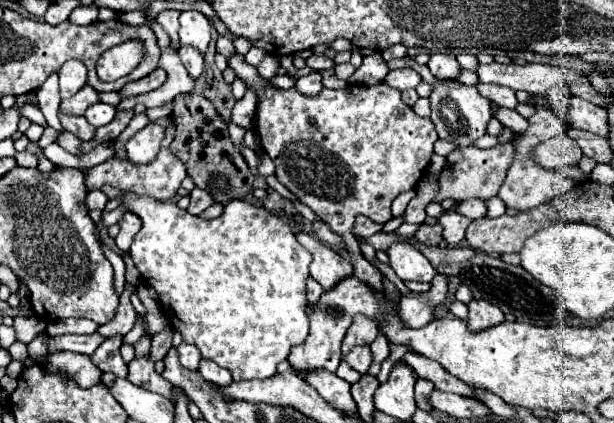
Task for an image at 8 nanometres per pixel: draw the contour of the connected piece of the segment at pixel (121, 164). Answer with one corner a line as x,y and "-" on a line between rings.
162,149
156,157
156,161
148,163
148,165
134,165
130,163
128,159
126,161
120,161
116,157
108,159
106,163
100,163
96,167
92,167
90,171
84,173
86,177
86,187
88,191
92,189
100,189
104,183
110,183
112,187
116,189
122,189
122,191
132,191
136,195
142,195
142,197
152,197
156,201
172,201
176,195
178,195
178,189
180,189
180,183
182,179
186,177
186,167
184,163
168,149

